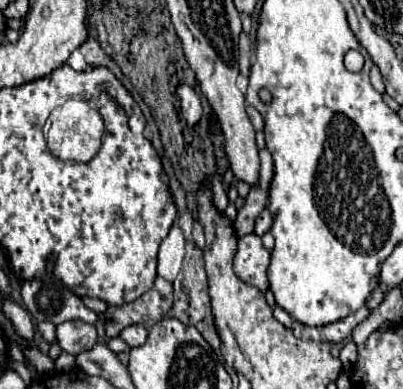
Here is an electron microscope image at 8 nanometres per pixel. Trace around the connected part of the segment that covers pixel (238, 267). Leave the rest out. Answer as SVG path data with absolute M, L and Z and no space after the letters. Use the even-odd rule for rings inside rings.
M247 234L247 236L239 238L239 250L235 254L235 274L245 284L261 290L265 294L269 306L273 308L275 302L273 302L273 296L269 292L269 286L267 286L269 260L271 260L271 254L263 246L261 236Z

